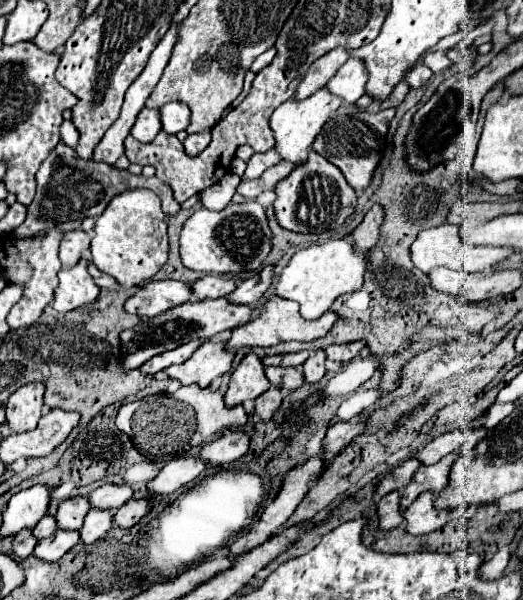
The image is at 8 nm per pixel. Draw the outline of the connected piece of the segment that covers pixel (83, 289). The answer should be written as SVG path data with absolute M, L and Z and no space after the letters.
M82 259L70 269L62 269L58 273L58 287L52 301L52 307L60 313L74 311L82 305L94 303L100 295L100 287L92 281L92 275L88 273L88 261Z

